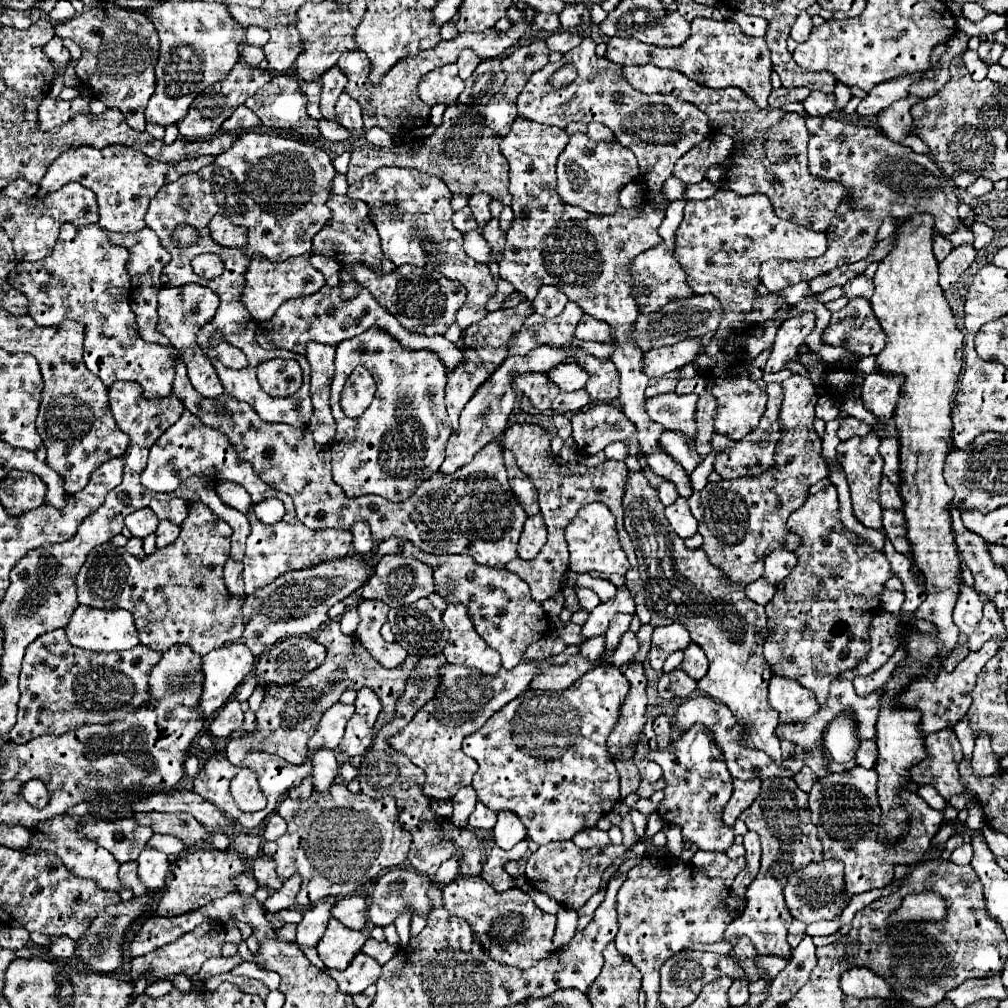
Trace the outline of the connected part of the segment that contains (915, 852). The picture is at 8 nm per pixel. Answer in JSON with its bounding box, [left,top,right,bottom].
[808,767,944,897]

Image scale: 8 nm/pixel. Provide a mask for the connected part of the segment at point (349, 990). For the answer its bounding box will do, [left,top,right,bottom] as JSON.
[324,953,380,995]

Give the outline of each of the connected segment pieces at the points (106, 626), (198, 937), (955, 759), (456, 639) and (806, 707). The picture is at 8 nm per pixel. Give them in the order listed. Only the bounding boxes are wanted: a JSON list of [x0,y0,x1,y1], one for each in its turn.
[[64,605,138,651],[130,919,226,981],[910,729,976,807],[444,603,500,675],[768,677,820,723]]

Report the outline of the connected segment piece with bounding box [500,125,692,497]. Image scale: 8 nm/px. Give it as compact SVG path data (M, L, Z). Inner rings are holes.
M512 125L510 133L504 137L500 151L502 155L508 159L510 163L510 195L512 195L512 209L514 209L514 221L512 227L506 231L506 249L504 249L504 257L500 261L500 277L510 281L514 285L514 289L518 293L522 293L526 299L534 299L538 289L542 285L554 285L558 287L572 303L580 305L584 313L594 315L600 321L606 321L608 325L616 327L616 339L618 339L618 349L612 355L612 363L618 367L620 373L620 403L624 413L628 415L628 419L638 427L638 441L642 451L648 455L648 467L672 481L678 489L681 497L690 497L692 489L690 489L690 479L686 475L686 471L680 467L680 463L676 463L670 455L658 451L658 439L664 431L664 427L660 427L658 423L654 423L646 409L644 409L644 389L648 387L648 377L640 371L642 367L642 351L636 347L634 337L630 333L630 325L636 321L638 311L636 311L636 301L632 299L632 259L636 259L636 255L640 255L642 251L646 251L648 247L654 247L656 243L660 243L660 233L658 227L664 221L664 211L668 207L668 203L664 203L664 207L652 207L648 203L632 207L632 209L624 209L620 207L614 215L592 215L588 211L584 211L582 207L572 207L568 203L564 203L558 195L556 195L556 159L562 153L562 149L568 143L568 133L564 129L558 127L548 127L548 125Z

